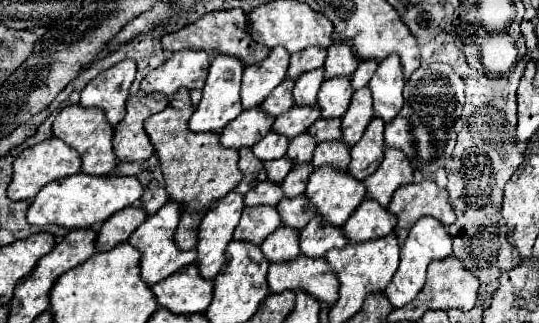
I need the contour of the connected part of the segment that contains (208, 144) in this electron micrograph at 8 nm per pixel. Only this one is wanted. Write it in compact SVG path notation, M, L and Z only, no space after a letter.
M181 88L181 92L171 98L171 104L163 112L153 114L145 122L145 130L163 168L167 192L171 200L183 206L183 216L175 234L175 242L181 250L193 250L197 246L197 228L205 216L203 212L209 210L213 202L235 190L235 186L241 182L241 170L237 168L239 150L221 148L219 136L215 132L189 132L189 118L193 110L195 108L191 104L189 92Z

